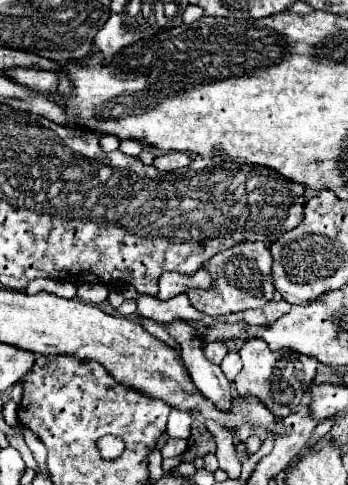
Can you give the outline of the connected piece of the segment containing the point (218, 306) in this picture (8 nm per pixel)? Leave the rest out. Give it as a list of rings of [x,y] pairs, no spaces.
[[[246,241],[232,249],[226,249],[214,255],[206,269],[212,275],[212,287],[208,291],[188,291],[188,299],[194,309],[218,317],[228,313],[238,313],[246,309],[256,309],[272,301],[274,285],[272,285],[272,255],[266,243],[262,241]]]

